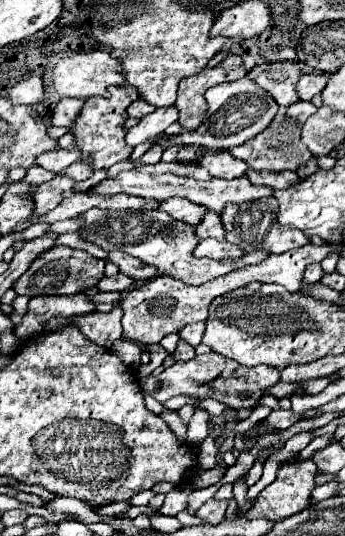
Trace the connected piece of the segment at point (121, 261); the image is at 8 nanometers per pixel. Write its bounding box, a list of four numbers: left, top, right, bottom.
[105,251,155,281]

